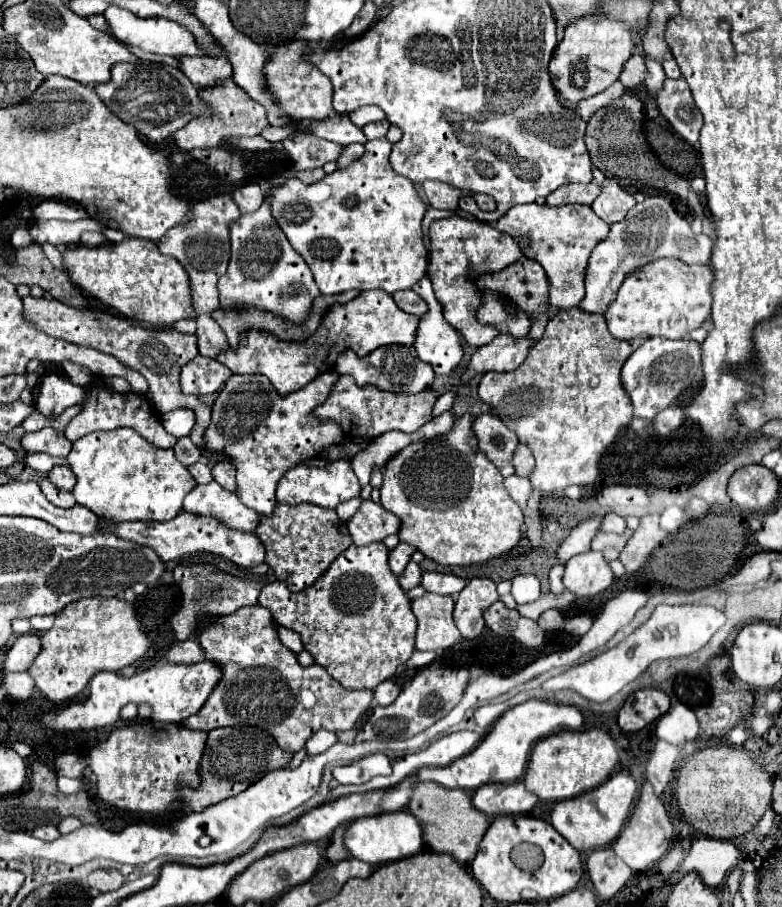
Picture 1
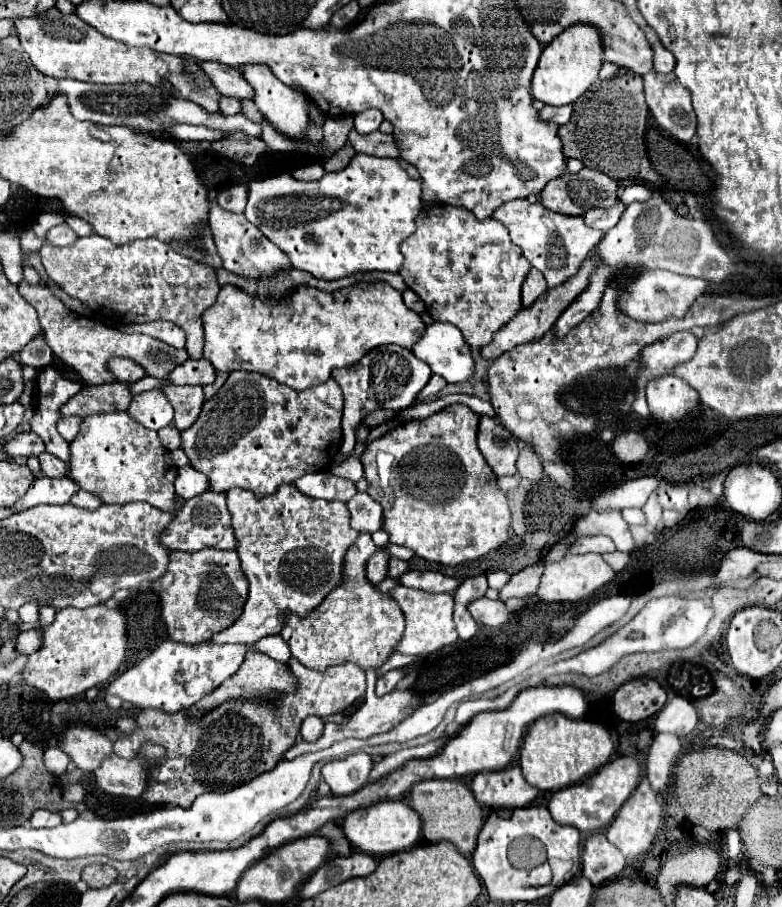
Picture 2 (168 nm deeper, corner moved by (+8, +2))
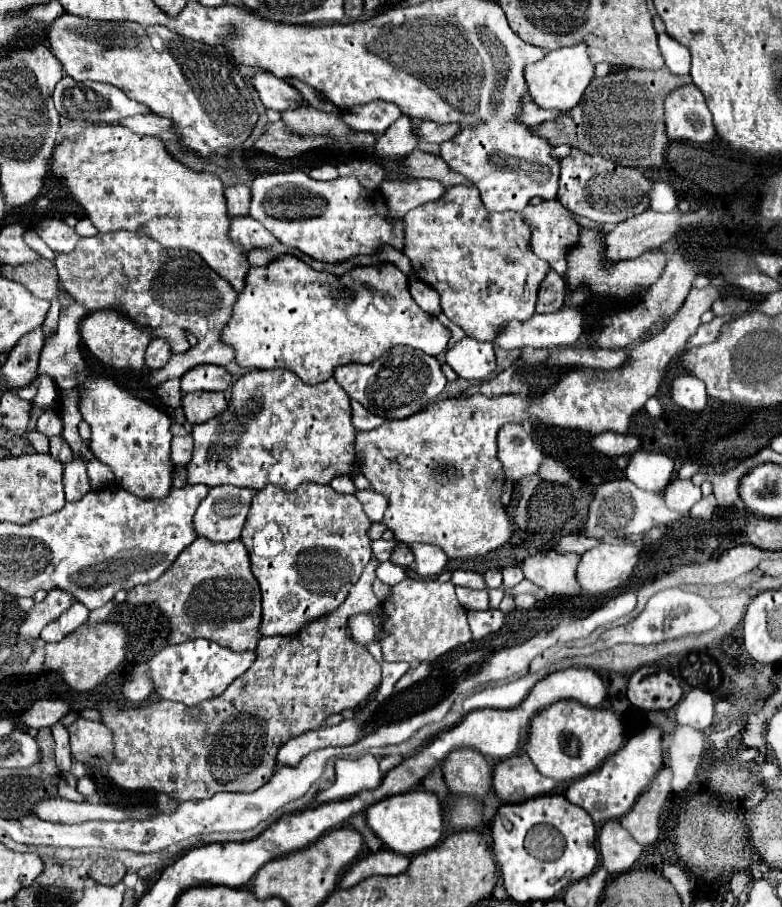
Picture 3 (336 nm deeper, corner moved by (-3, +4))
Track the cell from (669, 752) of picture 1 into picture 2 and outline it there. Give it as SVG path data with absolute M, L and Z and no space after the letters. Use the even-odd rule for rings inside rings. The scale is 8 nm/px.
M658 733L650 745L646 757L646 777L654 791L664 789L670 783L672 767L682 751L682 743L676 735Z

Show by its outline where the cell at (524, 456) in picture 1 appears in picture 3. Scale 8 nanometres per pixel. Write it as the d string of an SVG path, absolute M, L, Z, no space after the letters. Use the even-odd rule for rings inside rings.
M547 457L543 461L543 465L539 467L539 477L545 479L545 481L555 481L555 483L561 483L561 485L567 485L571 481L571 473L567 471L567 467L551 457Z

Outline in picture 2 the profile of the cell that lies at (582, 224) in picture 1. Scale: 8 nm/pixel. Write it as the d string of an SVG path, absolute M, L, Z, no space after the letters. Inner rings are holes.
M512 199L500 205L500 209L496 209L492 217L510 231L512 243L518 245L524 257L530 261L530 265L544 275L550 289L572 279L578 273L580 265L590 257L596 243L604 237L602 231L588 227L584 217L552 213L544 209L540 203L532 205L528 199Z

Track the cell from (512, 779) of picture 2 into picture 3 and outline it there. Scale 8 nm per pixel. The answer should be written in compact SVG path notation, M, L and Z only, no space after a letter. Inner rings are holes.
M525 753L503 759L493 769L493 789L505 803L521 803L535 795L547 795L553 787L555 781L543 777Z

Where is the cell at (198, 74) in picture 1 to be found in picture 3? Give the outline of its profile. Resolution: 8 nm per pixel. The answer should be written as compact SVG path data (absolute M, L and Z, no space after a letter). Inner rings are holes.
M259 73L253 77L253 85L267 109L287 111L287 109L301 109L307 103L307 99L291 87L287 81L271 75L271 73Z

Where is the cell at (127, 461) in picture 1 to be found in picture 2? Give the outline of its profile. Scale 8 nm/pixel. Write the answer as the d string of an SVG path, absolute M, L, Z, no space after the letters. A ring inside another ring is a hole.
M100 413L92 417L84 417L80 425L80 433L70 443L70 479L80 485L80 489L90 491L102 499L102 503L132 503L144 501L160 511L174 513L176 509L176 465L172 465L170 453L162 447L158 433L136 423L128 413Z

